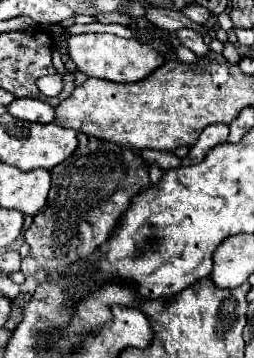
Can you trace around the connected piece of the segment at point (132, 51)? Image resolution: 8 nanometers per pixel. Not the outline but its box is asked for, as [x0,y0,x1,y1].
[69,34,165,84]

